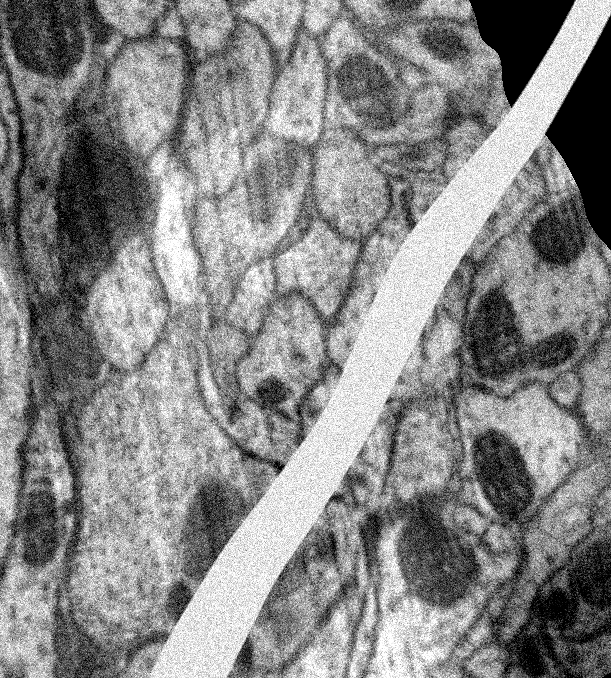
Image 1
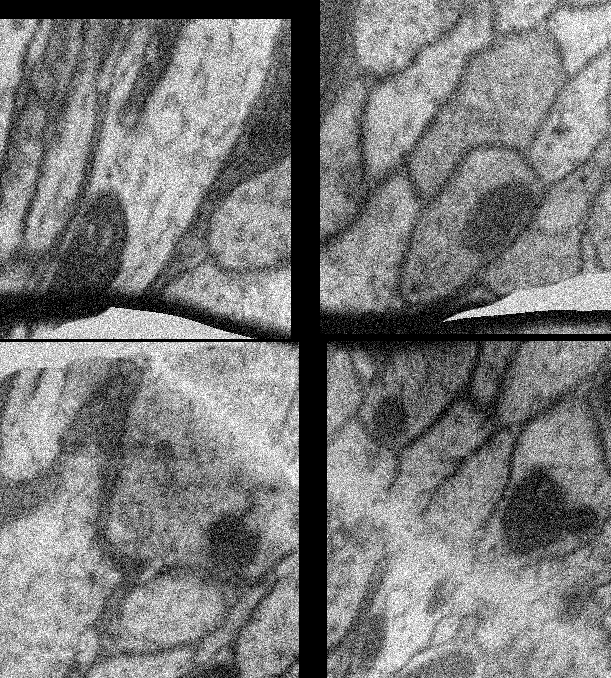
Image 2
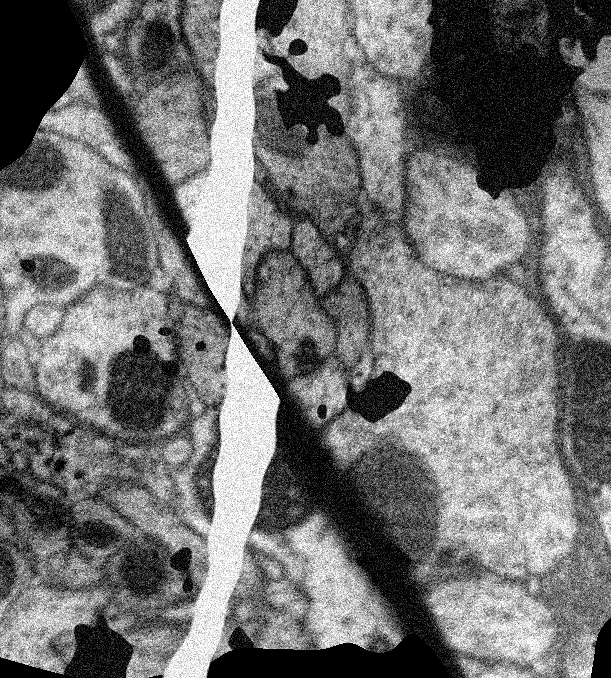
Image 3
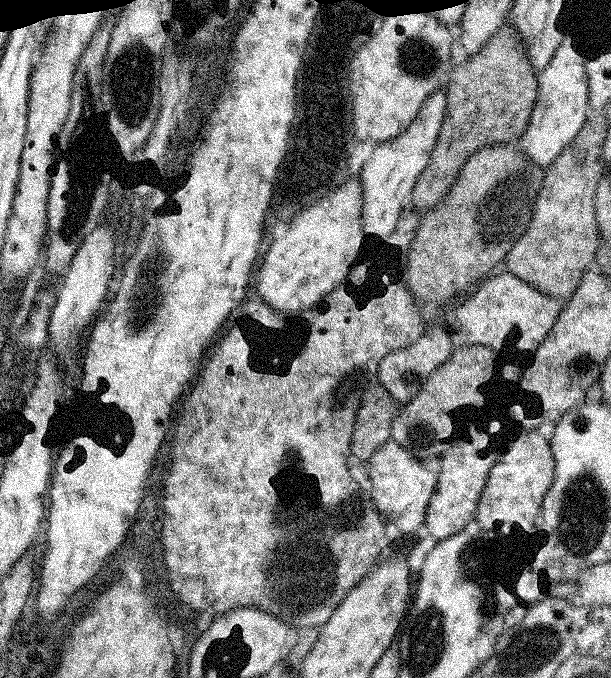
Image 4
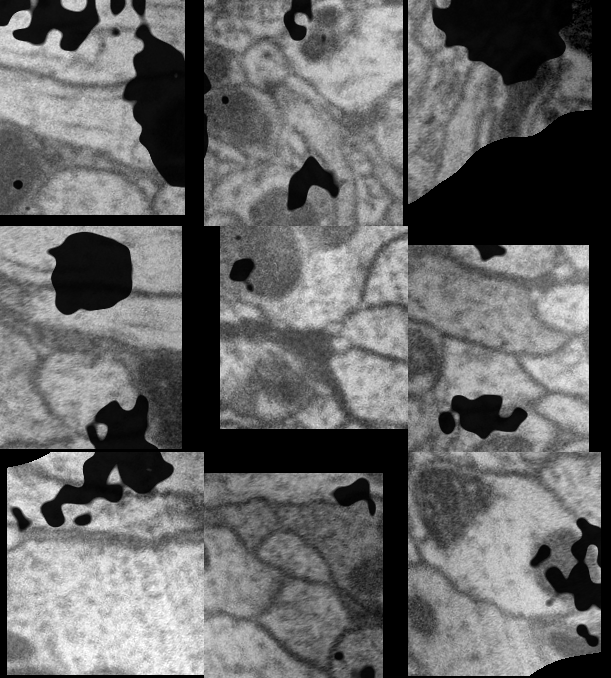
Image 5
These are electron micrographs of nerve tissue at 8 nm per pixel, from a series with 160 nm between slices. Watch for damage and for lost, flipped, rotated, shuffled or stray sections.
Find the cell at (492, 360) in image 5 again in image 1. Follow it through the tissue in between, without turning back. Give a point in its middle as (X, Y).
(296, 115)

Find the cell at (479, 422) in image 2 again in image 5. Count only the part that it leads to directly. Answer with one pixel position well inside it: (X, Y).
(397, 332)

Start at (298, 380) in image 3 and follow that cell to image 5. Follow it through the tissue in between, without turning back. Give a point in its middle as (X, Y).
(402, 265)

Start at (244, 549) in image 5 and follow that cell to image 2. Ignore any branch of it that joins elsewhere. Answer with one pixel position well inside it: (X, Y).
(442, 354)

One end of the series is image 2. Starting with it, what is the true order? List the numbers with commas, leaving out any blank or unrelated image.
2, 4, 3, 1, 5

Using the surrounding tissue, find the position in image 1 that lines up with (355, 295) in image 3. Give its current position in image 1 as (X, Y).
(223, 337)

